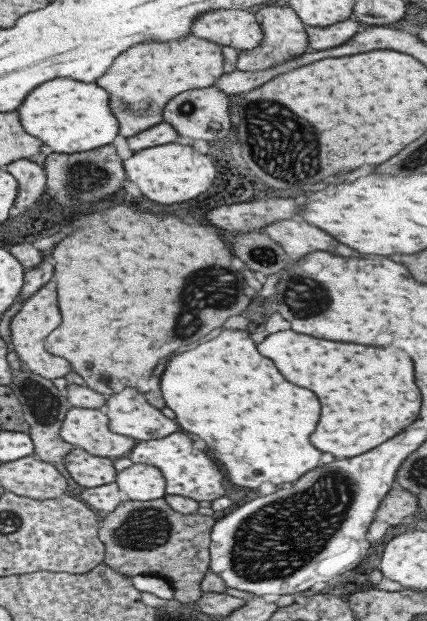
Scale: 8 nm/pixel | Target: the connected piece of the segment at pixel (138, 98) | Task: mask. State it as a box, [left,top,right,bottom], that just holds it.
[95,35,223,137]

